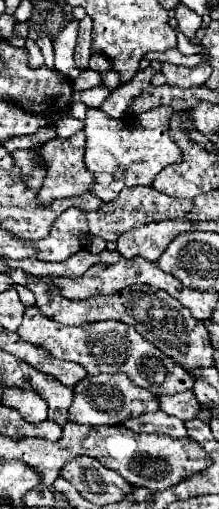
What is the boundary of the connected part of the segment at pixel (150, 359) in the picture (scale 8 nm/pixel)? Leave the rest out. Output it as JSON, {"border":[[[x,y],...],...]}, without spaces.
{"border":[[[31,305],[31,307],[25,307],[23,323],[19,325],[17,333],[27,343],[45,347],[57,359],[83,365],[89,375],[125,373],[133,381],[133,385],[143,387],[157,397],[191,389],[195,383],[193,375],[185,367],[181,367],[179,363],[173,363],[171,357],[167,357],[161,349],[157,349],[153,343],[141,337],[133,327],[121,321],[109,319],[109,321],[83,323],[79,327],[67,327],[39,313],[37,305]]]}

